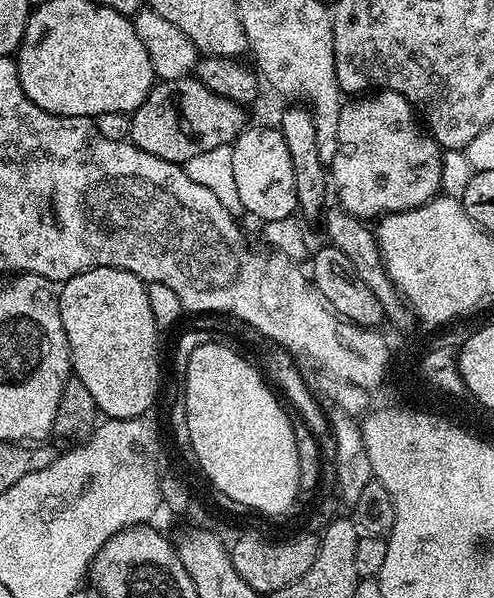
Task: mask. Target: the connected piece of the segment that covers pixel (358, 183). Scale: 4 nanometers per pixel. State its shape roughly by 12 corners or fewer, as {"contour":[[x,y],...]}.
{"contour":[[406,97],[345,102],[330,183],[376,221],[441,194],[442,148]]}

